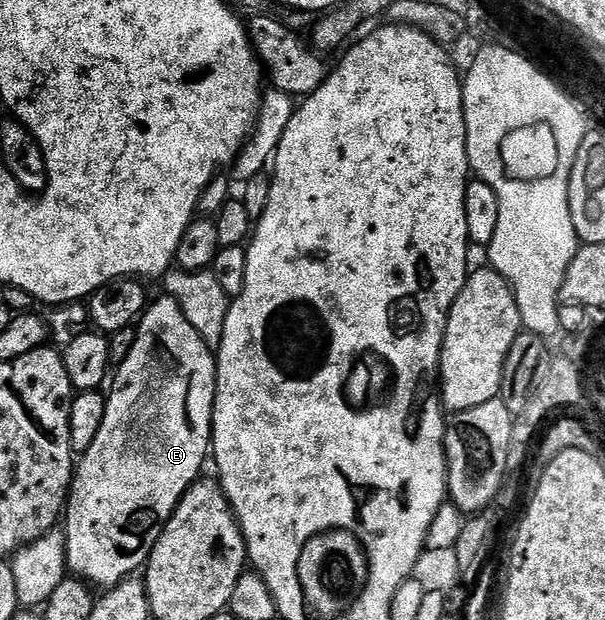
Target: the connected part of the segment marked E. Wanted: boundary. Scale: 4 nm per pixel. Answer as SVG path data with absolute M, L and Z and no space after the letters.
M162 294L159 300L151 299L146 311L138 317L132 335L134 341L128 354L117 365L109 385L110 392L106 396L106 413L100 426L100 434L96 434L96 442L81 453L74 469L74 478L70 481L70 495L64 509L64 535L66 537L66 567L77 579L85 580L91 586L99 589L114 588L121 580L133 577L134 572L143 567L150 559L154 544L160 538L162 525L167 524L180 502L180 498L203 475L202 467L208 464L212 452L212 429L214 427L214 395L216 394L216 378L218 377L218 361L212 348L204 338L193 329L191 322L185 317L180 305L173 297Z

